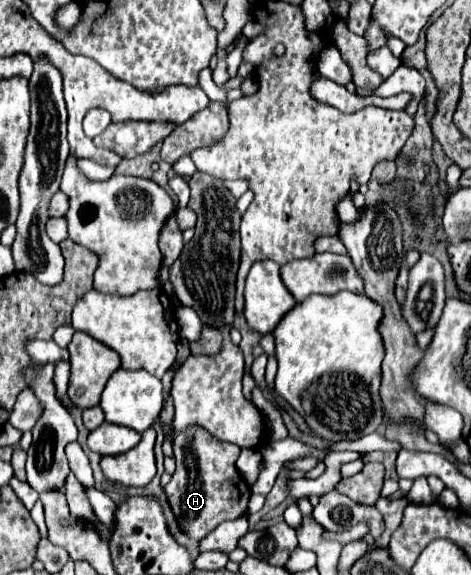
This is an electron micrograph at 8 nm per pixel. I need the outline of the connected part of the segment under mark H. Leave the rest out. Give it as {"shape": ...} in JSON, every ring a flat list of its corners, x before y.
{"shape":[[185,429,185,433,175,435,173,451,177,469,165,487,165,495,181,531,189,539,201,539,221,521,233,521,247,511,251,487,245,479,241,479,235,467,241,453,237,445,217,441,211,433,205,433,205,429]]}

